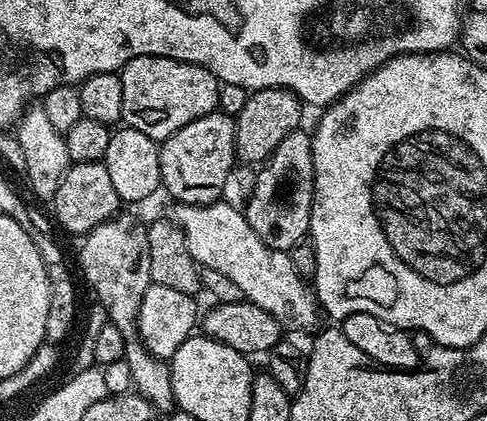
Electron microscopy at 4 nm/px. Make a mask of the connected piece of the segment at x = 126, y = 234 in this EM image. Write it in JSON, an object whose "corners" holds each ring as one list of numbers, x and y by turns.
{"corners":[[117,214,92,229,81,242,80,268,106,310,107,321,118,328,125,341,125,348,137,346,140,342,137,316,146,288,152,284,147,227,132,216]]}

